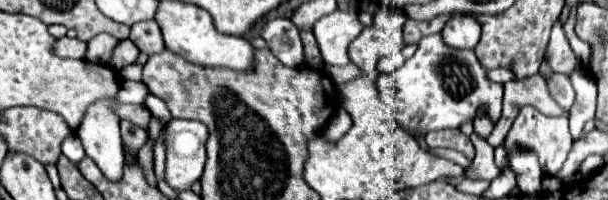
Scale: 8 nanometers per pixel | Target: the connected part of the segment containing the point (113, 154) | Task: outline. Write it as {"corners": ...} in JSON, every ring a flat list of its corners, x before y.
{"corners":[[95,102,77,130,83,142,85,154,99,166,109,182,117,182,123,176,125,156,119,134,119,118,113,114,109,102]]}

